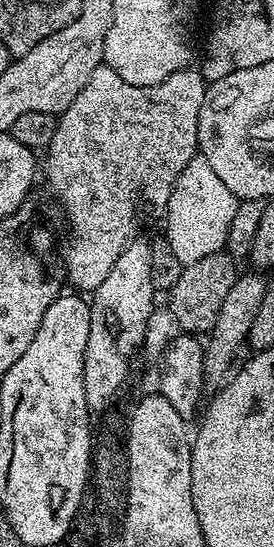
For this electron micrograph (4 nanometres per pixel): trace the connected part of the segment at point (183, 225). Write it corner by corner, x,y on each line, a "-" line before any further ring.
195,155
184,167
180,179
176,179
172,195
168,199
168,207
164,224
166,224
166,241
170,244
170,253
177,264
185,267
202,258
202,221
222,221
228,223
233,218
236,198
228,187
216,176
216,171
208,164
208,159

